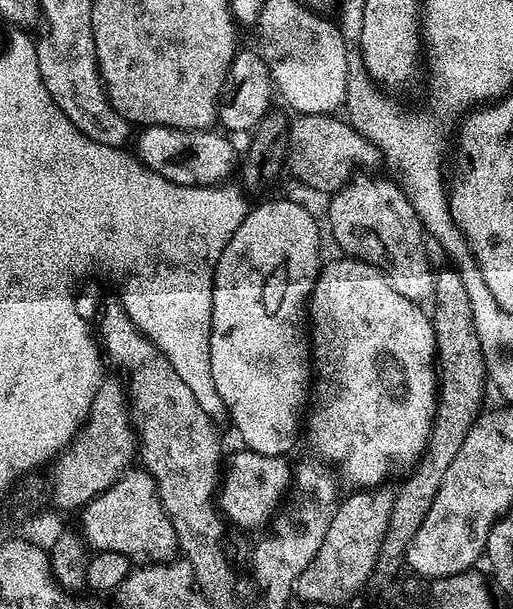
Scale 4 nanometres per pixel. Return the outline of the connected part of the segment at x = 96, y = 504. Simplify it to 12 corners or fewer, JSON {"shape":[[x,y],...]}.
{"shape":[[125,471],[79,515],[93,552],[177,554],[149,471]]}

